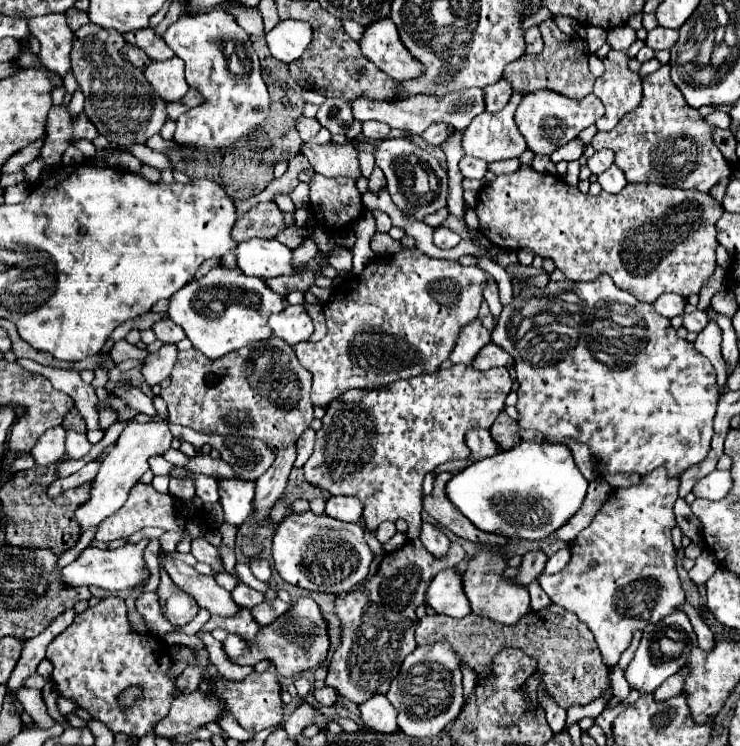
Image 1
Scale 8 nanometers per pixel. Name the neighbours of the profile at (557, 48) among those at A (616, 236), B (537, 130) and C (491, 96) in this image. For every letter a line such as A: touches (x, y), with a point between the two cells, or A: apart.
A: apart
B: touches (558, 92)
C: touches (509, 82)

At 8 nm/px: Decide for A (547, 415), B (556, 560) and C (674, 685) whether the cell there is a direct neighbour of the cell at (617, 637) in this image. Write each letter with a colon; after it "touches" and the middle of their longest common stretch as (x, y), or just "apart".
A: touches (665, 470)
B: touches (564, 566)
C: apart

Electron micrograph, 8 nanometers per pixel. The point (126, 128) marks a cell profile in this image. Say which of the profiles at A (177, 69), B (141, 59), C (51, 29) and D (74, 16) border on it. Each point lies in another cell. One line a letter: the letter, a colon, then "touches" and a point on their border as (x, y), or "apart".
A: touches (152, 88)
B: touches (127, 60)
C: touches (71, 49)
D: touches (82, 26)

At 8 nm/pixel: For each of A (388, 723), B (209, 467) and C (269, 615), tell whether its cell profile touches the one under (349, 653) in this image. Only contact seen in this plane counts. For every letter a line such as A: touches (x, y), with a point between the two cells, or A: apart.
A: touches (371, 696)
B: apart
C: apart

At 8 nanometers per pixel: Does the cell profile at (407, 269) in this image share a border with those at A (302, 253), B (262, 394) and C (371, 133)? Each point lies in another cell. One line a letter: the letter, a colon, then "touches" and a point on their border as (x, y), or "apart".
A: apart
B: touches (308, 371)
C: apart

